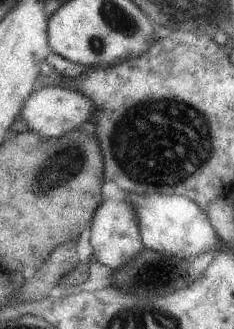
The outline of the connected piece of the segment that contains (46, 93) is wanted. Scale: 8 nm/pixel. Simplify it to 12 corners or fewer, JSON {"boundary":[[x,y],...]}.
{"boundary":[[36,87],[19,121],[45,139],[77,129],[93,105],[77,91]]}

